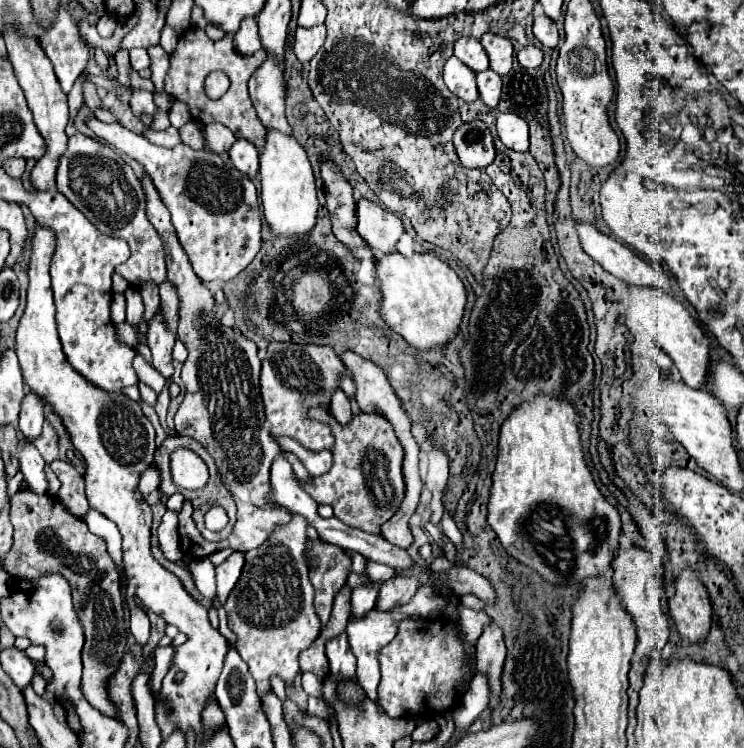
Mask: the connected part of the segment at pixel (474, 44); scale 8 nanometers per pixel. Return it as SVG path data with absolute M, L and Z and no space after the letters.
M460 38L460 40L456 40L454 56L458 60L462 60L474 72L482 72L482 70L488 68L488 54L482 48L480 40L476 40L476 38Z

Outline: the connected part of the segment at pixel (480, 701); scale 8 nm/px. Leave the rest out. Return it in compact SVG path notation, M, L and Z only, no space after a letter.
M476 672L474 678L472 678L472 682L470 682L470 690L462 696L460 706L452 712L458 730L466 732L468 726L480 716L480 712L486 710L488 696L490 696L488 680L484 680L482 672Z

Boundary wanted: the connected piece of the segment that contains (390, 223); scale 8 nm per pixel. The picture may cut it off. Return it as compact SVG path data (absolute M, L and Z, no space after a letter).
M358 198L356 220L358 234L368 246L374 248L374 252L384 254L396 250L396 242L404 234L404 226L396 214L384 210L380 204L374 204L366 198Z

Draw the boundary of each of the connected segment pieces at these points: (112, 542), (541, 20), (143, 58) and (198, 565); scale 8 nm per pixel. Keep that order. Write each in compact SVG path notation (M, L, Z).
M90 510L88 516L84 518L84 522L88 524L88 528L90 528L92 534L100 536L100 538L106 542L108 552L110 552L114 564L116 564L118 574L120 574L120 582L122 582L122 586L126 586L126 574L124 574L122 552L122 536L120 535L118 526L116 526L112 520L104 518L104 516L102 516L100 512L96 512L96 510Z
M536 16L534 18L534 36L548 48L556 48L558 44L558 30L556 30L556 24L548 18L548 16Z
M134 48L134 50L130 50L130 62L132 62L132 68L134 68L136 72L148 68L148 66L150 66L148 52L142 50L142 48Z
M209 558L193 559L190 564L195 585L209 603L216 596L215 567Z

